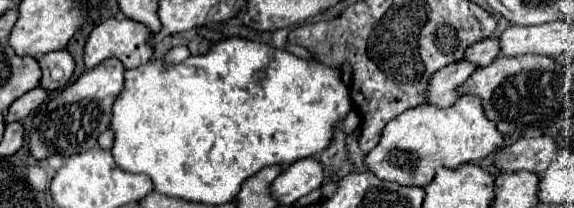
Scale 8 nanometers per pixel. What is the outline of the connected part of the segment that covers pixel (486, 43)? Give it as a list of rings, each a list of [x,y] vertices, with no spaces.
[[[497,37],[483,39],[483,41],[479,41],[477,45],[471,45],[465,51],[465,59],[473,61],[473,63],[477,63],[481,67],[491,65],[491,61],[495,61],[499,55],[501,55],[501,45],[499,45]]]

